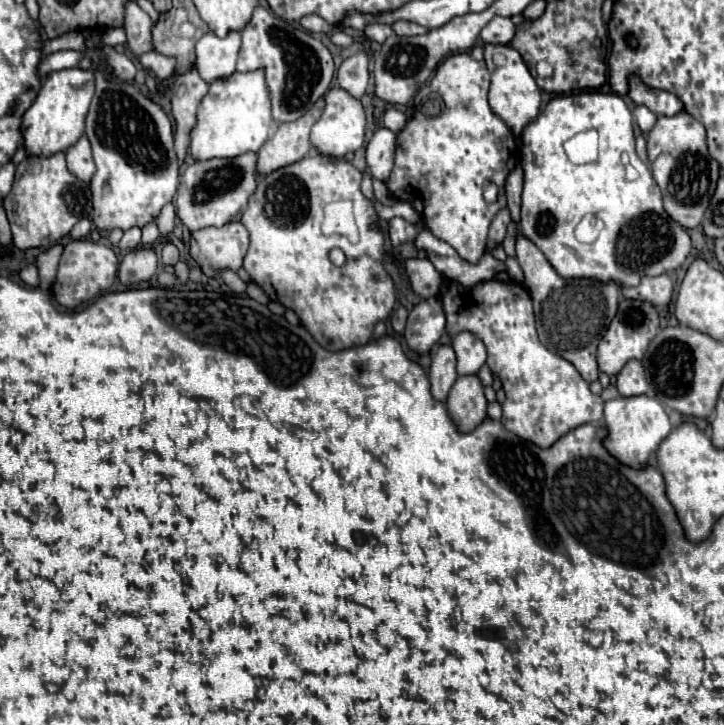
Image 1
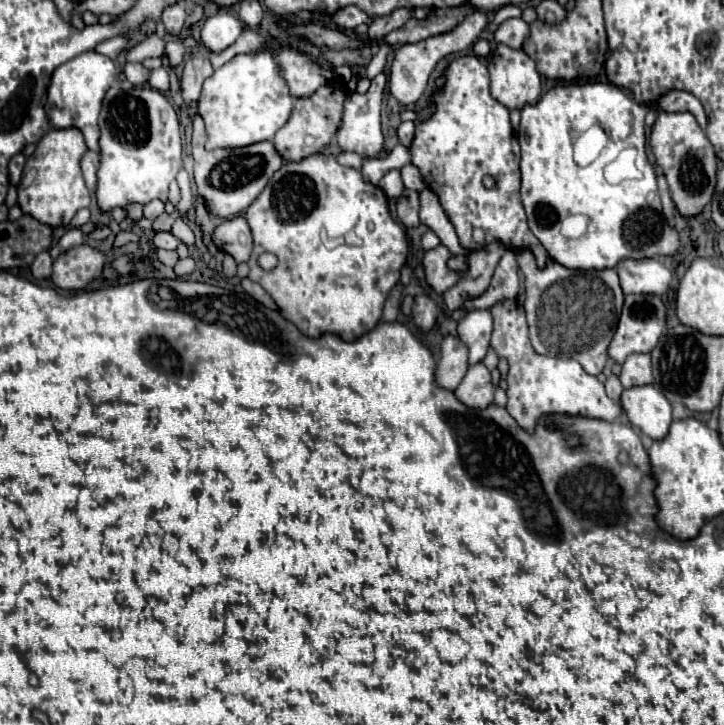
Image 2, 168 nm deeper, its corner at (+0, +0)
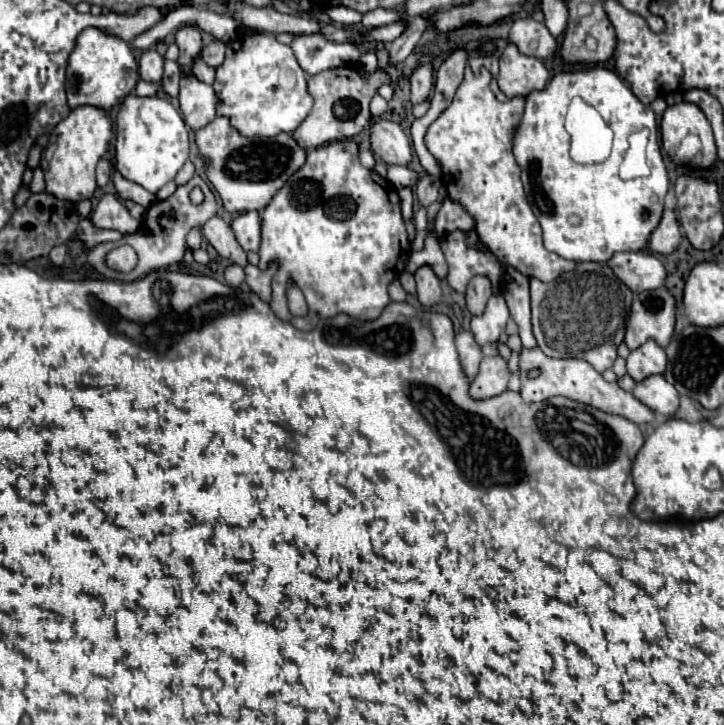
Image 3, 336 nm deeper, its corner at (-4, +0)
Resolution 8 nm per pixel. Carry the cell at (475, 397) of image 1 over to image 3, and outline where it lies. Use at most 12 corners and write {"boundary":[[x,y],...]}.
{"boundary":[[483,358],[469,394],[477,400],[507,390],[507,360]]}

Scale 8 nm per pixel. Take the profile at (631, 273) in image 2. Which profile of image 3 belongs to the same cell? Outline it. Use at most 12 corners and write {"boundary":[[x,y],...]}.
{"boundary":[[647,250],[615,252],[607,266],[633,294],[663,286]]}

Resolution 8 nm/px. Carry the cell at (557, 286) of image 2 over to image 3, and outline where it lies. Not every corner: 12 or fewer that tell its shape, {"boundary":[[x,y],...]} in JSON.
{"boundary":[[605,264],[531,278],[533,334],[553,358],[611,368],[631,290]]}

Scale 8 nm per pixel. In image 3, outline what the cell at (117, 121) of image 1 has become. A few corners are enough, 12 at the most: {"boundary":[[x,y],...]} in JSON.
{"boundary":[[159,96],[119,106],[117,170],[151,194],[189,158],[179,110]]}

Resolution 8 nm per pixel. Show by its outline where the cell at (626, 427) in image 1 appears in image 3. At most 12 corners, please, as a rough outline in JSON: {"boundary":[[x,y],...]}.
{"boundary":[[661,374],[641,380],[633,394],[661,416],[679,408],[677,390]]}

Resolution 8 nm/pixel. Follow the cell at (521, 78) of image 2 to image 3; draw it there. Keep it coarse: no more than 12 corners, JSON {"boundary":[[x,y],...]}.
{"boundary":[[507,44],[499,88],[509,98],[543,90],[545,64]]}

